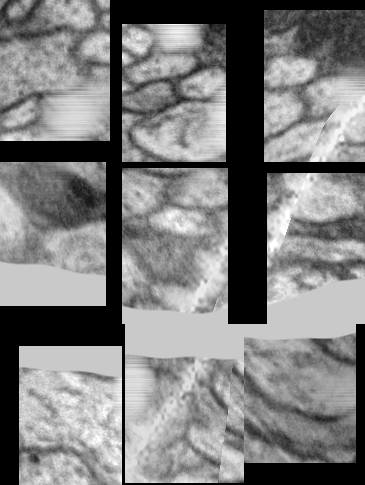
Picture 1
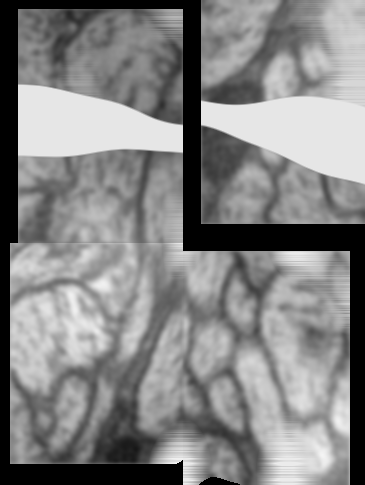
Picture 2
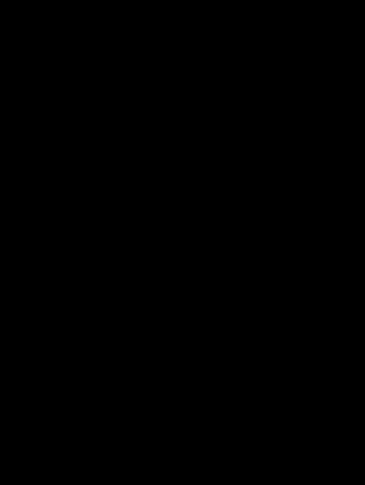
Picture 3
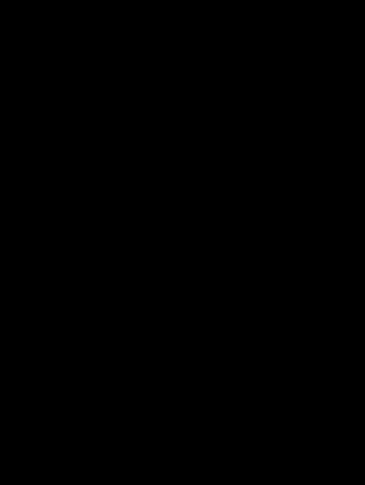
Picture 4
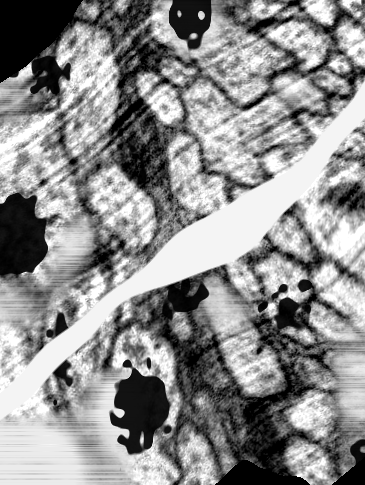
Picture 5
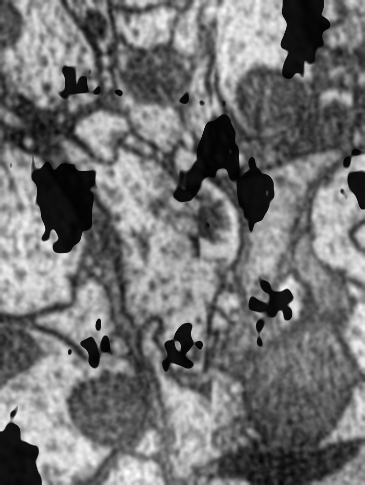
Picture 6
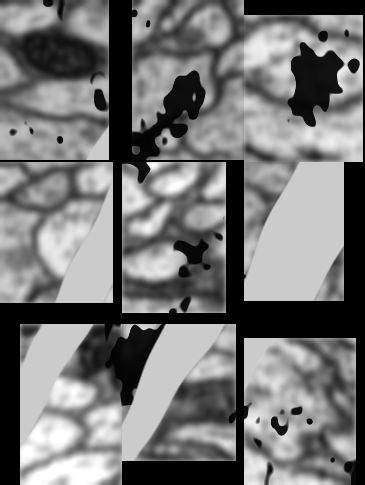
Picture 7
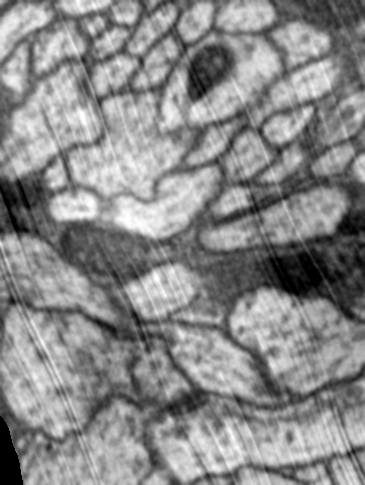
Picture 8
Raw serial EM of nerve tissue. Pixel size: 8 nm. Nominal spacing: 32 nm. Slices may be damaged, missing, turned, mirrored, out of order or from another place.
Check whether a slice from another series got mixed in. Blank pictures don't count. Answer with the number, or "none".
6

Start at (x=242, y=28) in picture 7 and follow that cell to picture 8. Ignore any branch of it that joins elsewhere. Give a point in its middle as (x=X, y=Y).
(x=114, y=41)

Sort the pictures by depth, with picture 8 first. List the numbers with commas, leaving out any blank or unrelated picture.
8, 5, 2, 1, 7

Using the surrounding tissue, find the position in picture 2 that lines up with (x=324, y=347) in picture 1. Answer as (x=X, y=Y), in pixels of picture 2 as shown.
(x=74, y=370)

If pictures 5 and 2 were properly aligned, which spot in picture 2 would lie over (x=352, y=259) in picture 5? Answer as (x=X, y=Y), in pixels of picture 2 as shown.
(x=284, y=375)

